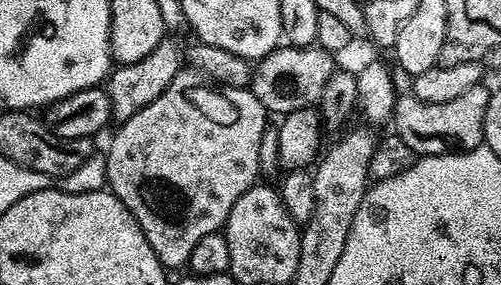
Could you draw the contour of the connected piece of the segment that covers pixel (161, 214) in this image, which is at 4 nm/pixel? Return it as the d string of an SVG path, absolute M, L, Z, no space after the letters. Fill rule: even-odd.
M174 84L169 86L163 96L156 98L147 108L143 108L131 120L122 123L117 128L119 130L113 138L113 143L109 146L109 154L104 155L108 170L107 186L112 197L121 201L135 216L135 220L143 228L143 232L147 236L147 242L151 244L155 256L159 256L159 260L166 268L173 268L173 266L184 267L191 256L191 248L195 248L195 244L199 244L199 240L203 240L203 236L218 233L224 227L231 208L239 200L239 196L243 196L243 192L247 192L255 185L258 181L257 173L261 170L261 150L263 151L263 143L267 133L267 127L265 127L267 111L265 106L259 104L259 100L253 94L252 89L226 90L214 88L209 84L204 85L180 86L180 84Z

